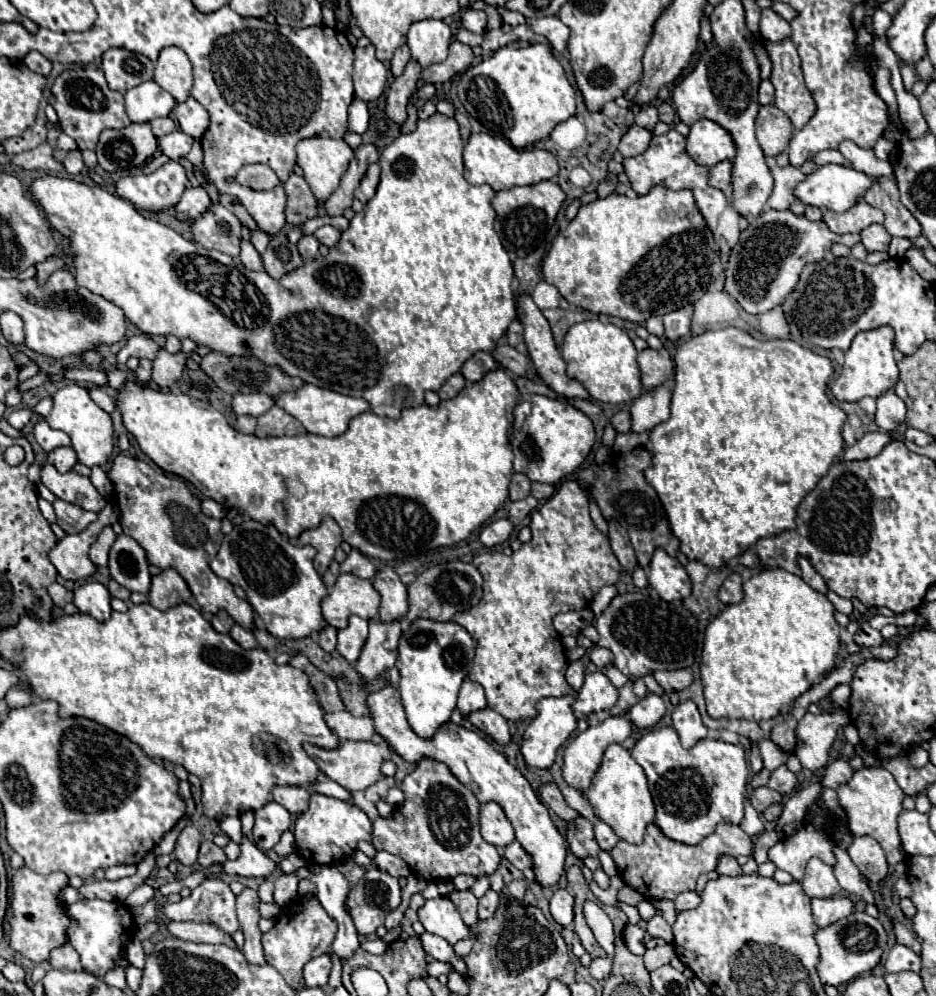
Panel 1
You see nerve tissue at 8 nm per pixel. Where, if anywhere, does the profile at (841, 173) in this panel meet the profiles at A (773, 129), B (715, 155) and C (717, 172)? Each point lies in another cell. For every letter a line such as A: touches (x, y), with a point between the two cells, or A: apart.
A: apart
B: apart
C: apart

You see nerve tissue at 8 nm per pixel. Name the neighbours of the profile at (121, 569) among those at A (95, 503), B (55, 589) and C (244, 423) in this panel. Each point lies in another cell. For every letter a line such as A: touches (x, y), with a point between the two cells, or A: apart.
A: apart
B: apart
C: apart

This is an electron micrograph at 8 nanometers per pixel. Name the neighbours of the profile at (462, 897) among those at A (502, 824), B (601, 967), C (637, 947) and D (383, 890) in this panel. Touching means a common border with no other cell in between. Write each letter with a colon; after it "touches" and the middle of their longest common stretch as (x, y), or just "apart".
A: apart
B: apart
C: apart
D: apart

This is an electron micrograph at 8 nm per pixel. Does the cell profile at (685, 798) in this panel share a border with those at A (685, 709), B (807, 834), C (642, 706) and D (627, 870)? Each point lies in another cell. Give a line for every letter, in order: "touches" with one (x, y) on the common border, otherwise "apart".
A: touches (680, 740)
B: apart
C: touches (650, 728)
D: touches (689, 843)

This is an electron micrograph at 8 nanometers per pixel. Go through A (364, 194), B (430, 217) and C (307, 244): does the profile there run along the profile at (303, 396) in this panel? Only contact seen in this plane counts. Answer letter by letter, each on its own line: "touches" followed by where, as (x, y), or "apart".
A: apart
B: touches (341, 393)
C: apart

